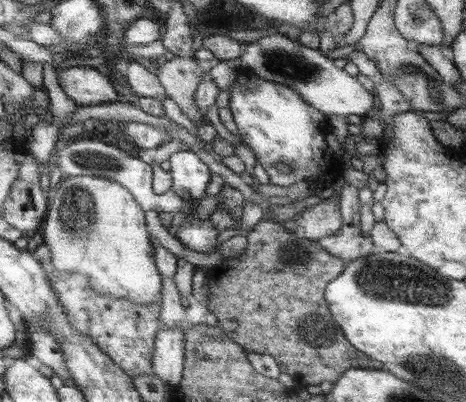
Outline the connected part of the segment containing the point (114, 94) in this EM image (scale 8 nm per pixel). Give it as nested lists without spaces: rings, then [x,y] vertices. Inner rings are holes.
[[[80,65],[68,67],[68,69],[60,71],[58,80],[62,90],[78,105],[113,103],[118,100],[119,91],[115,89],[115,83],[111,82],[107,76],[92,67],[80,67]]]

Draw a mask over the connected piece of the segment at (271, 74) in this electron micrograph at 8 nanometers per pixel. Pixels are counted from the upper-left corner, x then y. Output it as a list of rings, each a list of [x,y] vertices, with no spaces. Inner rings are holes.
[[[276,33],[258,38],[254,42],[246,43],[243,50],[239,56],[241,67],[270,82],[294,87],[308,103],[316,107],[316,110],[323,111],[328,117],[336,115],[348,118],[349,115],[358,115],[362,118],[374,102],[374,96],[366,92],[356,78],[346,74],[342,68],[334,66],[335,60],[326,58],[318,49],[308,48],[308,44],[298,44],[298,41],[286,35]]]

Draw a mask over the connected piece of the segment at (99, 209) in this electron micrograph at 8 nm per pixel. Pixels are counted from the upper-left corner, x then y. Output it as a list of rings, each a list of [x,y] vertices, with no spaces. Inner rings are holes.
[[[95,175],[62,178],[51,192],[46,218],[40,226],[41,242],[49,246],[56,270],[63,274],[80,274],[88,278],[96,294],[128,298],[139,304],[158,302],[163,296],[162,276],[154,264],[154,248],[144,222],[144,209],[126,187],[114,180]]]

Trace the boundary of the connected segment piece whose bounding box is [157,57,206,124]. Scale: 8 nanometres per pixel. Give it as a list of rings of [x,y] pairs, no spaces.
[[[174,57],[171,61],[160,61],[160,69],[157,77],[162,82],[167,96],[181,106],[182,112],[188,116],[190,121],[200,123],[205,116],[201,114],[198,105],[194,103],[194,94],[198,83],[204,75],[204,70],[196,62],[194,57]]]

